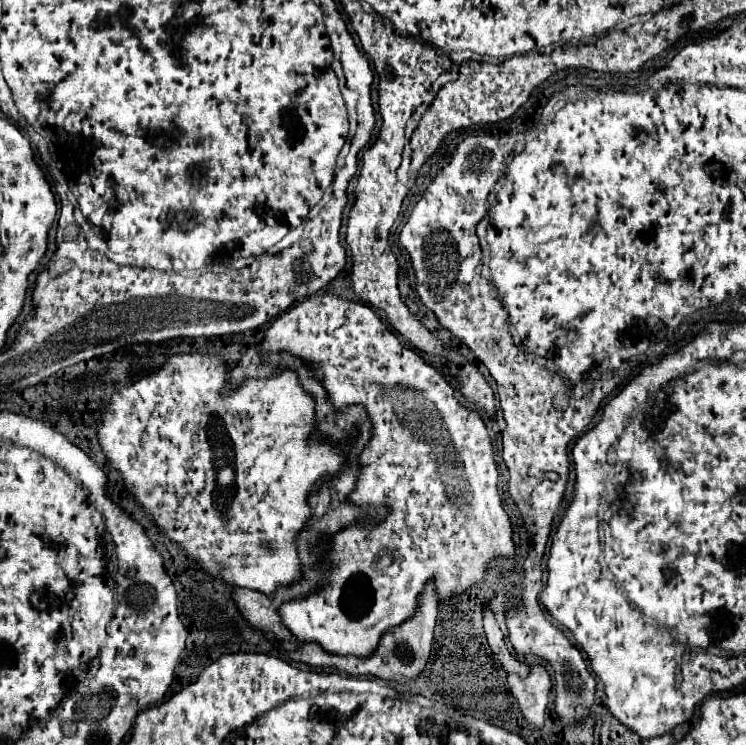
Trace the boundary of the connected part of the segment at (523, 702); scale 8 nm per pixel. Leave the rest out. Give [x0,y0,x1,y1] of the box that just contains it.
[508,667,552,729]

